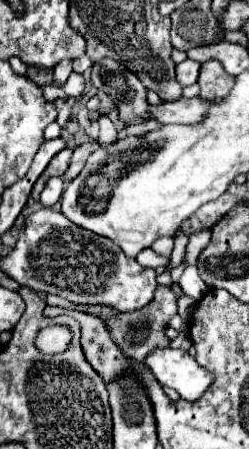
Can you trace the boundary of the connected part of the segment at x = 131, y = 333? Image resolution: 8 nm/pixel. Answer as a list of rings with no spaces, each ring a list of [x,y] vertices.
[[[157,287],[155,297],[151,303],[147,303],[145,307],[141,307],[141,311],[131,311],[131,313],[117,313],[111,317],[101,317],[103,323],[107,325],[113,343],[117,343],[121,347],[121,351],[131,357],[131,359],[145,359],[145,355],[149,355],[149,351],[155,351],[157,347],[179,347],[179,349],[189,349],[191,341],[189,337],[181,335],[177,339],[169,339],[165,335],[165,329],[169,325],[169,319],[177,315],[177,299],[173,295],[173,291],[169,287]]]

